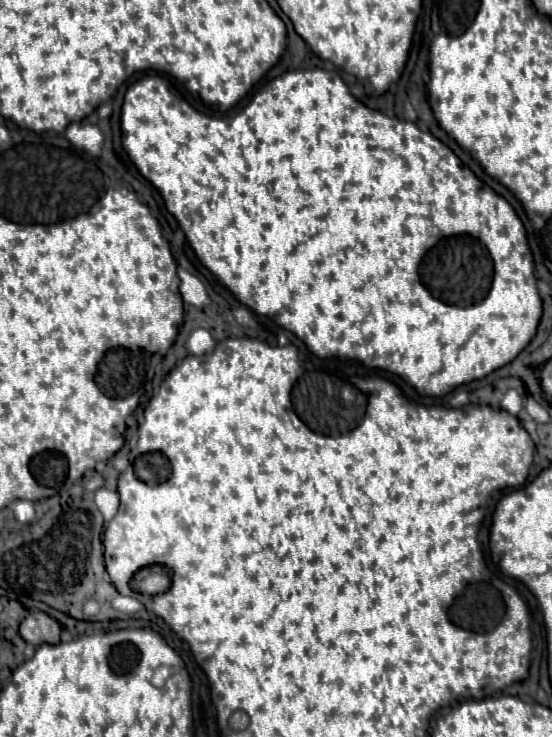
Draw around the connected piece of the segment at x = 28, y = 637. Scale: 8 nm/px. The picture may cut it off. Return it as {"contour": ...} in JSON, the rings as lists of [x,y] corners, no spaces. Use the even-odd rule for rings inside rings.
{"contour":[[[32,611],[20,625],[20,635],[26,643],[38,647],[38,645],[58,645],[60,641],[60,625],[50,619],[42,611]]]}

